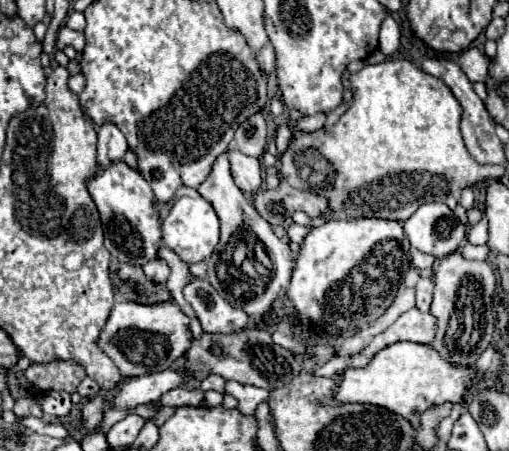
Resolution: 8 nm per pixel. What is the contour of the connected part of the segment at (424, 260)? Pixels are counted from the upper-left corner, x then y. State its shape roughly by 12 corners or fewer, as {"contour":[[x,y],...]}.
{"contour":[[411,249],[412,267],[418,270],[432,270],[436,260],[432,254]]}

